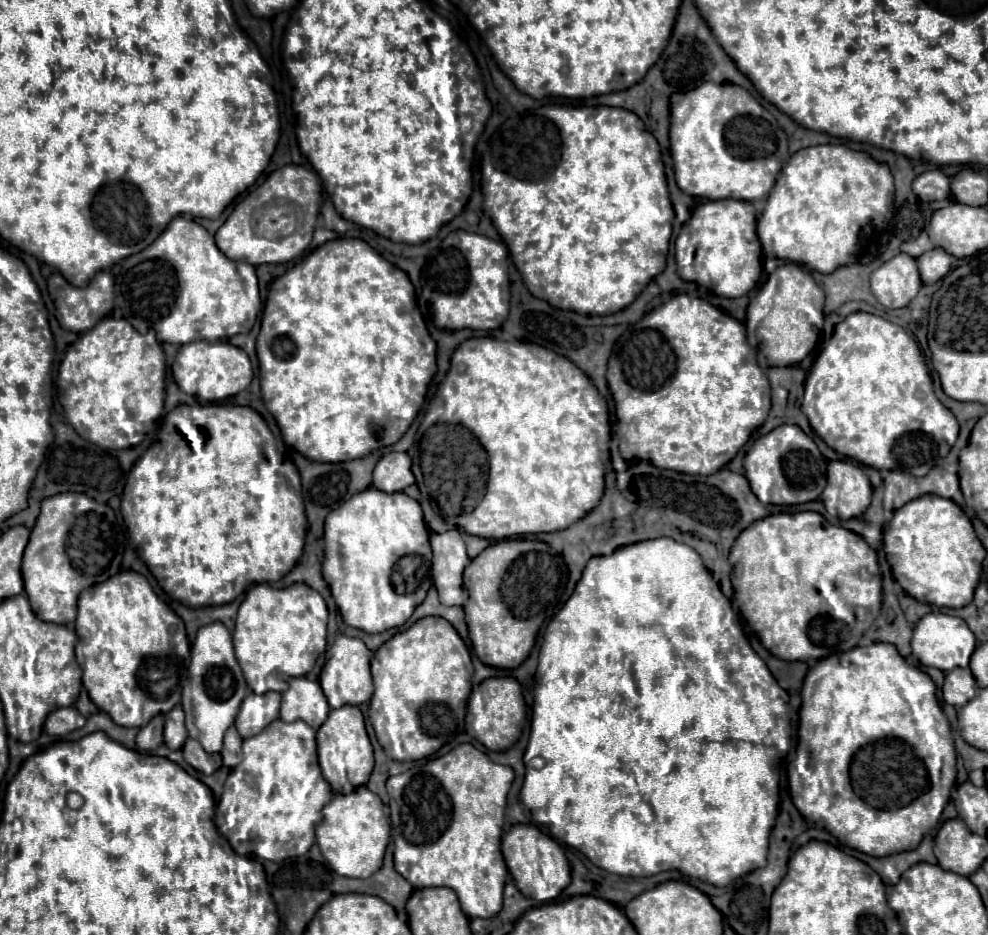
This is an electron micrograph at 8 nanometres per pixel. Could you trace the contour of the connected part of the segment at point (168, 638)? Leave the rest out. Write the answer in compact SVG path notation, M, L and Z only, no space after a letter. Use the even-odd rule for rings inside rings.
M120 571L118 575L106 579L104 583L84 589L78 599L75 631L78 638L75 658L79 667L82 667L82 683L90 695L90 699L98 705L98 709L108 713L116 725L142 727L152 717L169 712L180 702L180 699L176 697L178 689L174 690L168 699L156 699L138 686L136 675L142 665L142 659L168 657L170 653L176 657L178 657L178 653L182 653L182 657L186 657L186 661L190 659L190 643L188 643L188 637L184 631L182 619L152 591L152 587L144 575L132 573L132 571Z

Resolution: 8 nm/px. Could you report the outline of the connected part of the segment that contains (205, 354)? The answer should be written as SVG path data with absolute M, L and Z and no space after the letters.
M192 341L182 345L176 353L172 369L174 369L174 381L178 383L178 387L184 393L194 395L202 401L220 401L220 399L232 397L242 389L246 389L252 381L252 365L248 355L240 347L234 347L224 341L216 341L216 343Z

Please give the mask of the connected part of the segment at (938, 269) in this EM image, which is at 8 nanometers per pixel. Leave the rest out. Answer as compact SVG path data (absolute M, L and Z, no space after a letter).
M932 249L924 255L920 255L916 261L918 261L922 281L926 285L930 285L930 283L936 283L936 281L940 281L942 277L948 275L952 257L944 249Z

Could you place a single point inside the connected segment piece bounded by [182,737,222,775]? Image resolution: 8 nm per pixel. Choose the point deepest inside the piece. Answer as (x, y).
(206, 763)

